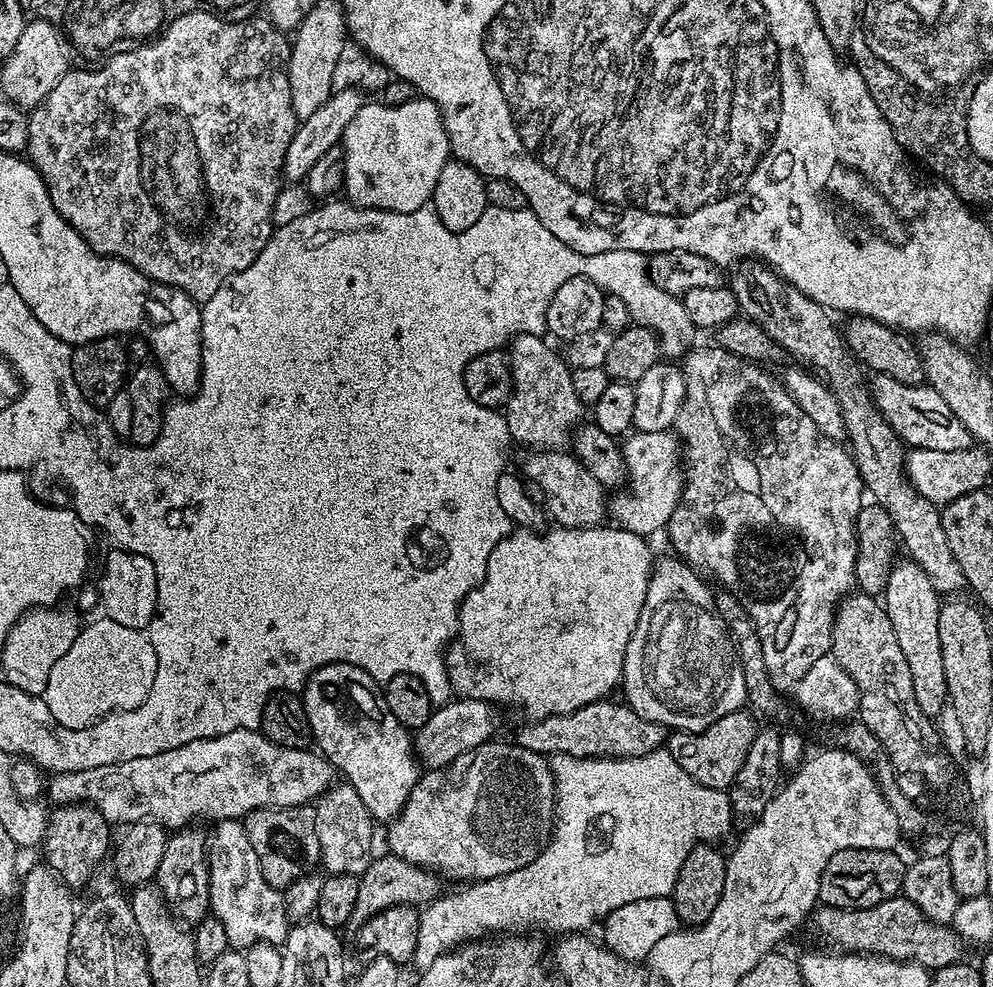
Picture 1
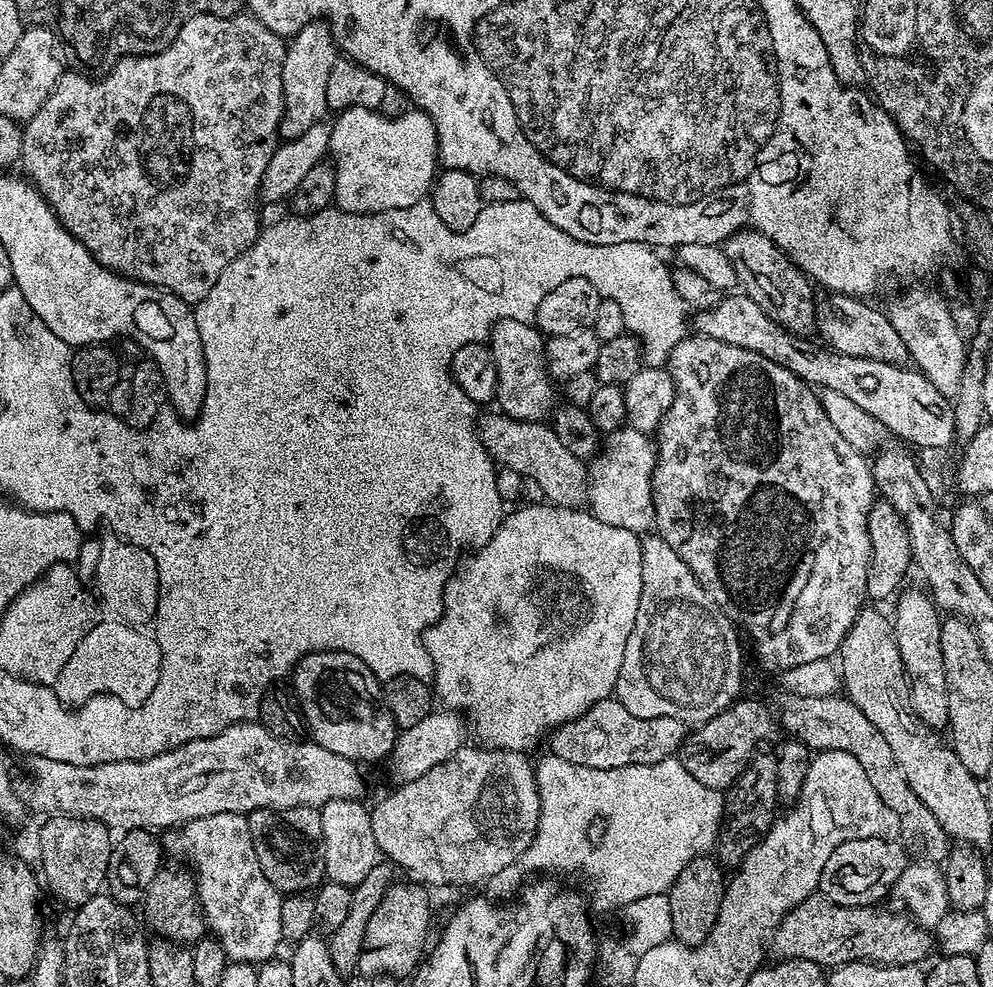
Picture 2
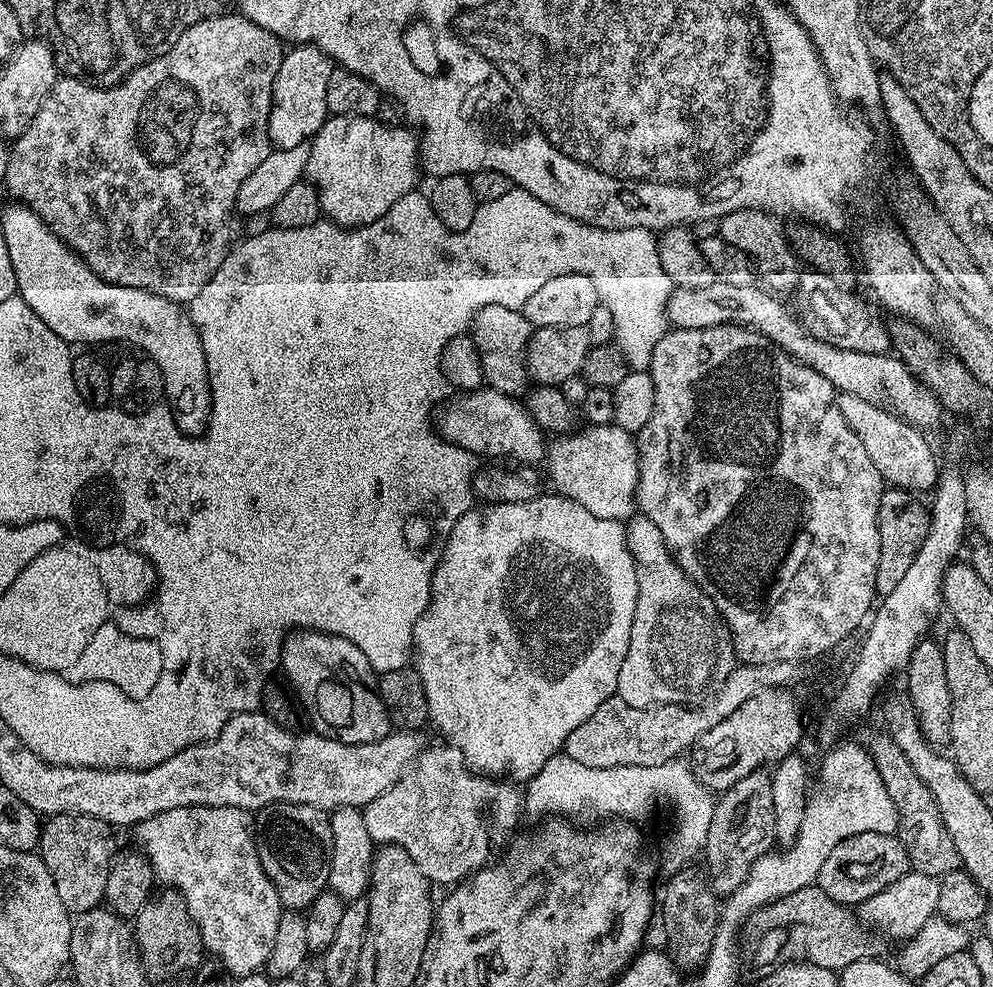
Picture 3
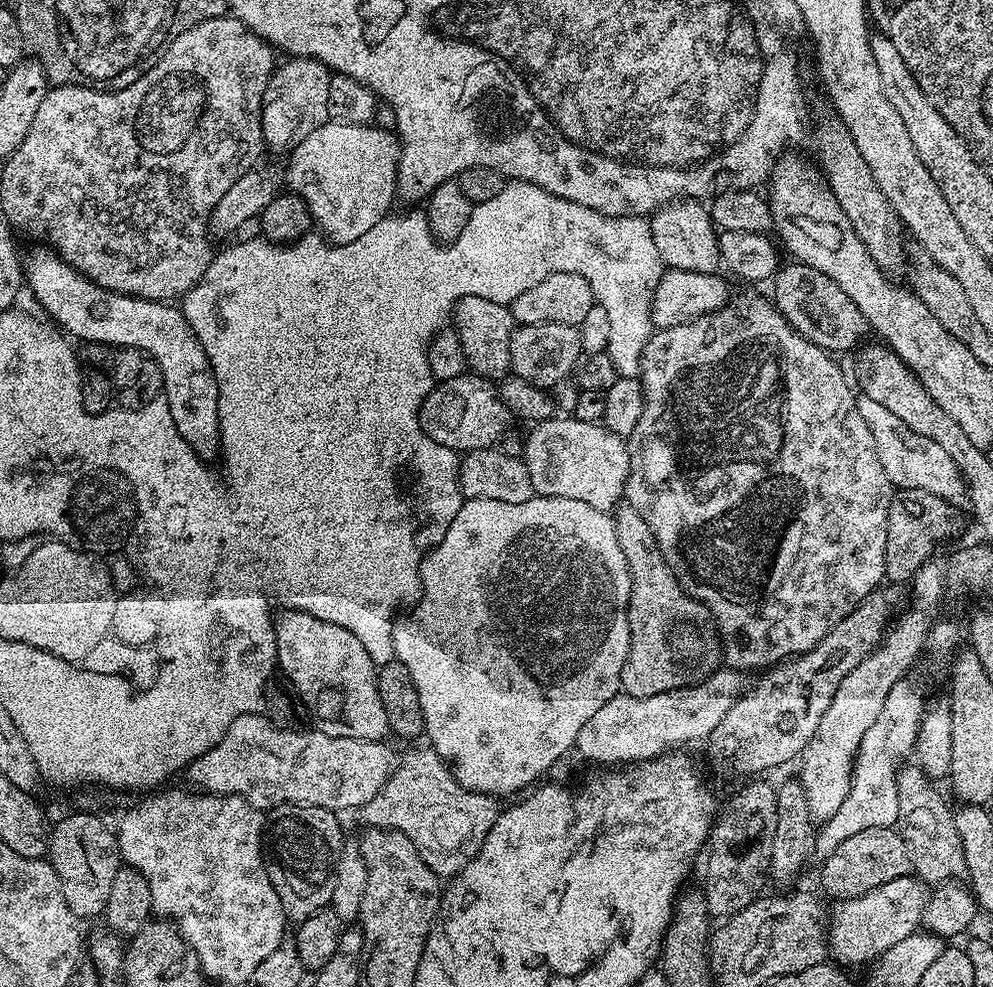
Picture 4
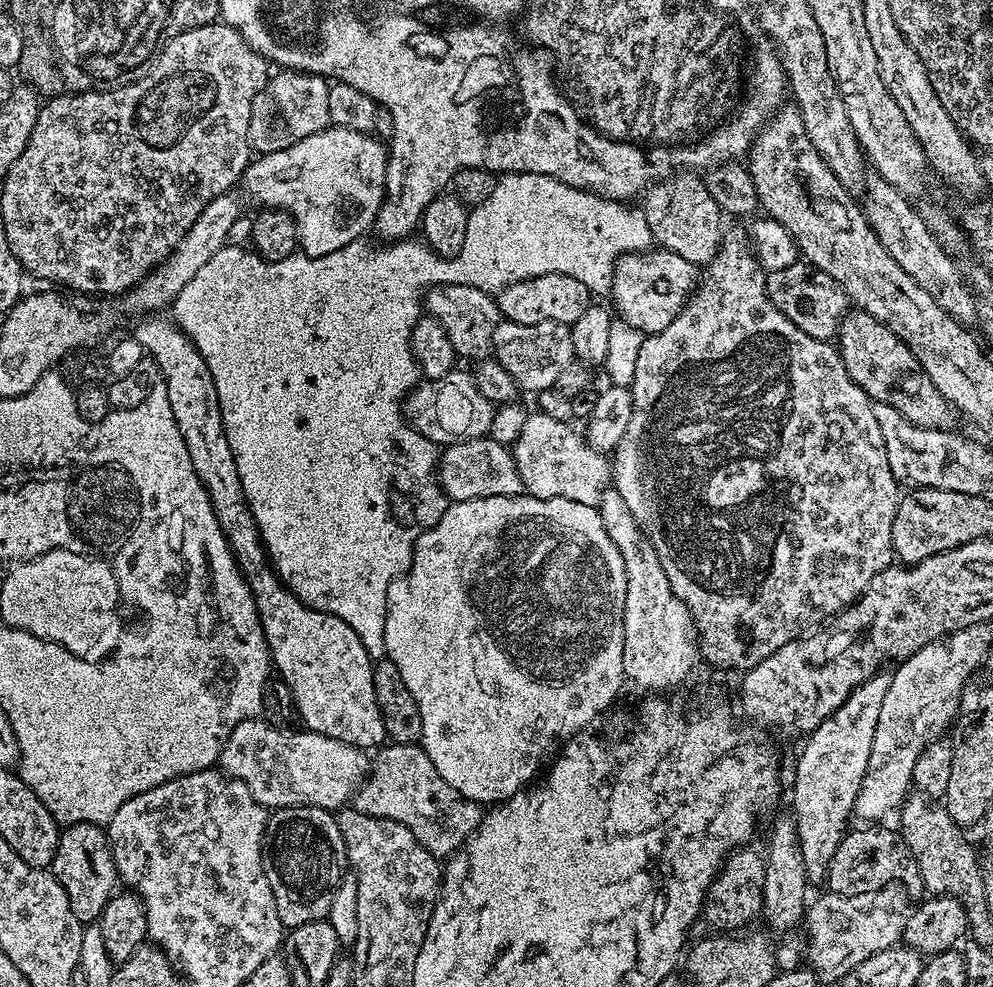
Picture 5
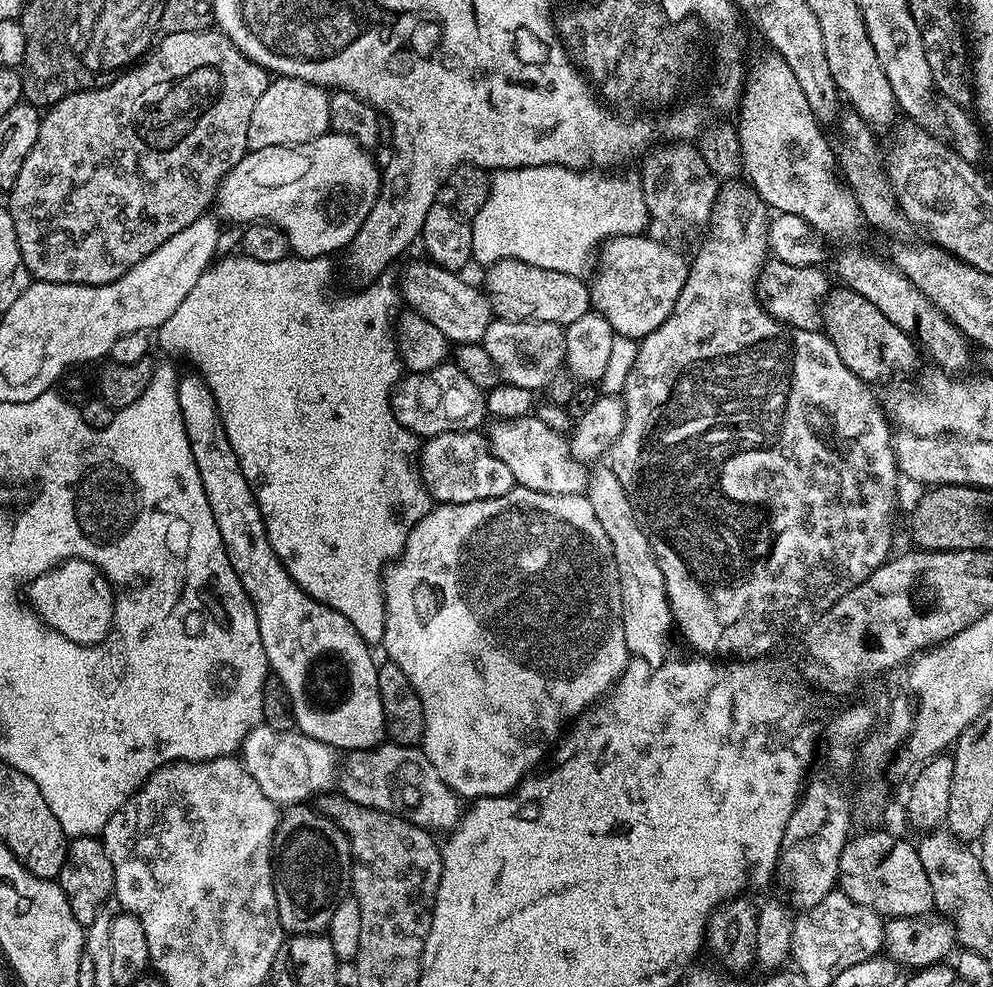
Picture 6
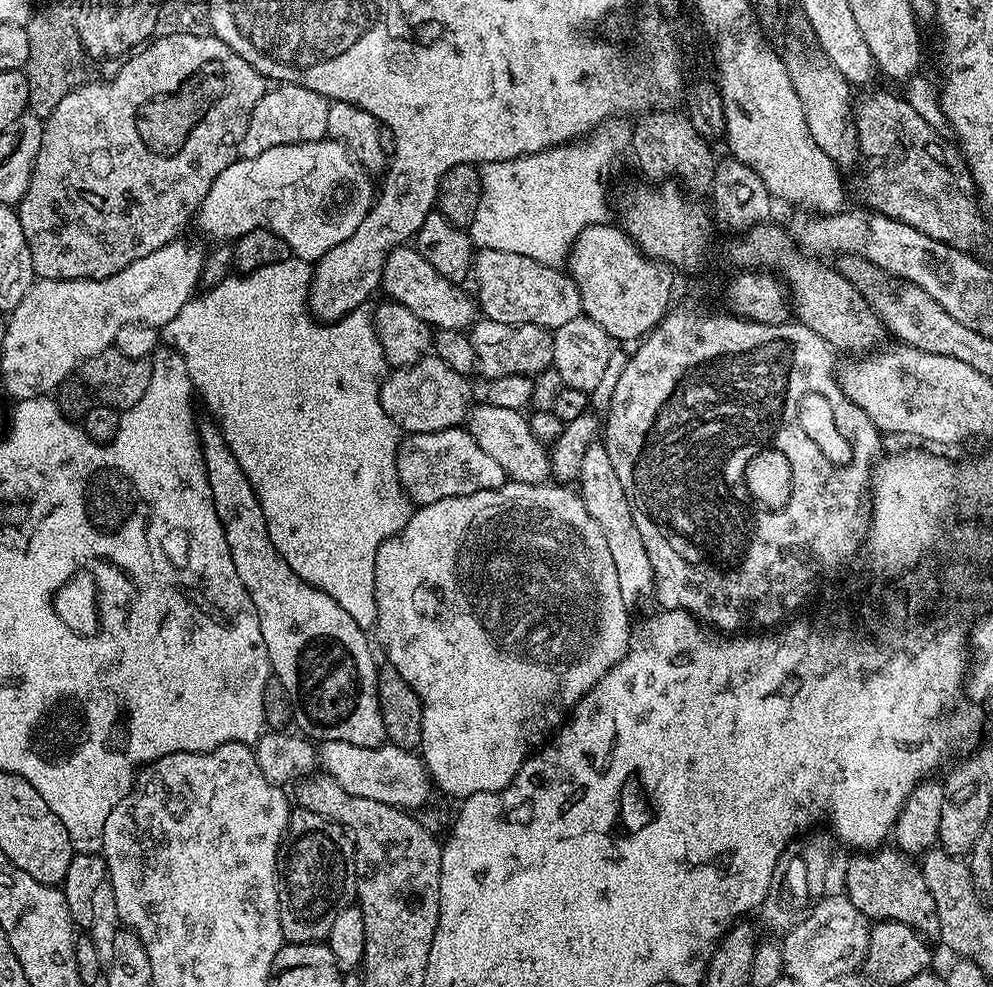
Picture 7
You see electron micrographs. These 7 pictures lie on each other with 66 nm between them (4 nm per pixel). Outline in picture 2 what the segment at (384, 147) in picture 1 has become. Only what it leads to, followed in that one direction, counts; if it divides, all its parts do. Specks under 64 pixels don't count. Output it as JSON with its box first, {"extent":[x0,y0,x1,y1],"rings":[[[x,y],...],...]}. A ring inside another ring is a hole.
{"extent":[328,106,438,214],"rings":[[[354,106],[353,108],[345,108],[343,112],[335,117],[336,121],[331,121],[330,127],[330,144],[328,150],[330,153],[331,163],[336,166],[336,198],[335,207],[341,208],[344,212],[353,212],[354,214],[374,214],[375,212],[385,212],[386,210],[398,210],[406,206],[412,206],[420,200],[425,199],[431,193],[432,181],[438,175],[438,138],[434,130],[434,122],[430,122],[430,118],[424,112],[419,110],[409,110],[401,114],[400,117],[385,117],[375,108],[363,108],[362,106]]]}

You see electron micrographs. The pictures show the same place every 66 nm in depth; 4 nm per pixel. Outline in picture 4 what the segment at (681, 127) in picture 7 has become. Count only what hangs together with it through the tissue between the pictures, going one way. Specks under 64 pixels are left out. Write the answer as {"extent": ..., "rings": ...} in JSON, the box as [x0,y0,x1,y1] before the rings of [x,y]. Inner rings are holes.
{"extent":[650,198,721,274],"rings":[[[695,198],[674,200],[652,213],[650,223],[661,264],[668,268],[709,274],[715,273],[721,267],[718,228],[712,222],[711,211],[701,201]]]}

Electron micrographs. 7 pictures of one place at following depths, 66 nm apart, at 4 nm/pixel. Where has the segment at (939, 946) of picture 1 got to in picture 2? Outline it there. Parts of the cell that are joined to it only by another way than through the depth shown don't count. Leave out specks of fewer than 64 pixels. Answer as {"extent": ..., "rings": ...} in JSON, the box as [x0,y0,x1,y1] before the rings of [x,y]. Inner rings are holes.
{"extent":[778,894,934,970],"rings":[[[813,894],[807,896],[806,899],[800,903],[797,908],[790,910],[780,920],[780,927],[778,929],[778,940],[780,936],[780,956],[785,960],[809,960],[815,964],[820,965],[825,970],[831,970],[834,968],[841,968],[844,964],[854,964],[857,962],[875,962],[877,964],[883,964],[885,966],[916,966],[931,954],[932,948],[934,952],[934,936],[929,929],[923,928],[920,924],[917,924],[907,912],[903,910],[897,910],[897,912],[891,912],[890,909],[884,908],[885,906],[869,906],[867,908],[847,908],[846,906],[838,906],[834,902],[830,902],[826,897],[819,894]]]}

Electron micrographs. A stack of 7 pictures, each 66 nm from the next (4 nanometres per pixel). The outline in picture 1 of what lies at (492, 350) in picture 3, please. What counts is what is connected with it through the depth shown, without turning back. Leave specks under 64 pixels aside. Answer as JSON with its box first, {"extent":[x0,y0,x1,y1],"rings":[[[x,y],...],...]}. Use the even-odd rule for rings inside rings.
{"extent":[506,334,586,452],"rings":[[[521,334],[511,341],[507,349],[506,355],[512,367],[512,396],[506,405],[506,419],[508,433],[517,445],[520,443],[532,448],[528,450],[555,452],[563,449],[571,441],[573,429],[585,419],[586,406],[574,390],[572,368],[567,359],[561,353],[559,356],[544,339],[543,335]]]}

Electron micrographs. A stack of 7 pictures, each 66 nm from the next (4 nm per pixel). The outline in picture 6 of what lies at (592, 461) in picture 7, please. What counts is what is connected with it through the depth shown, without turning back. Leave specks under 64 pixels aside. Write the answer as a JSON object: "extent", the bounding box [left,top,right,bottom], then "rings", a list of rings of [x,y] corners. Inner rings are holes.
{"extent":[586,467,674,666],"rings":[[[611,467],[595,468],[591,469],[586,495],[594,510],[594,518],[598,518],[602,530],[606,530],[606,538],[610,538],[614,562],[618,566],[626,646],[635,659],[637,656],[648,666],[659,666],[669,655],[668,631],[674,628],[662,570],[646,534],[642,534],[638,526],[638,518],[634,518],[630,498],[626,498],[626,490],[622,490],[622,482],[618,482]]]}

